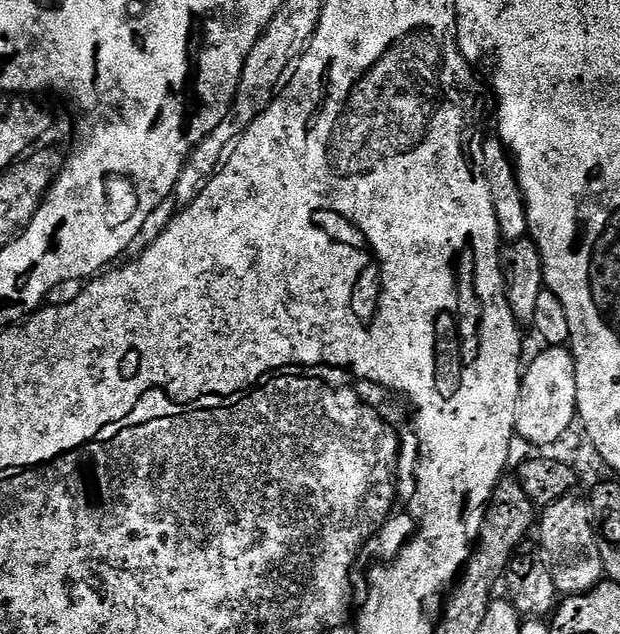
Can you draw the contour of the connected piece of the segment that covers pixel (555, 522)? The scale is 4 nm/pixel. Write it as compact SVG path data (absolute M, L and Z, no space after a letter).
M575 493L561 497L550 507L542 508L541 514L537 519L537 535L539 531L539 543L542 554L551 565L555 590L560 596L583 595L586 591L591 591L601 582L604 582L603 562L601 553L597 549L595 540L595 530L591 524L591 508L586 498L578 499Z

